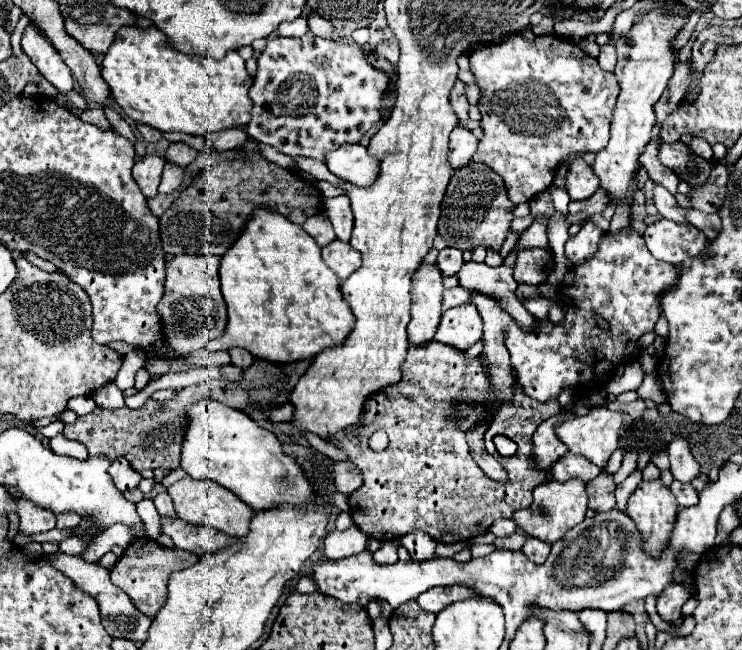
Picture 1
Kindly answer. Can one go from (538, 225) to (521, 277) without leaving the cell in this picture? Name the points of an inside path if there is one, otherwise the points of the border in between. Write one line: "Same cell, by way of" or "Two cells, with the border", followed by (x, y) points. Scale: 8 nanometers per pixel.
Two cells, with the border (516, 251), (521, 251), (522, 249), (529, 249), (532, 247), (541, 247), (544, 250), (547, 250), (548, 253), (554, 258)

